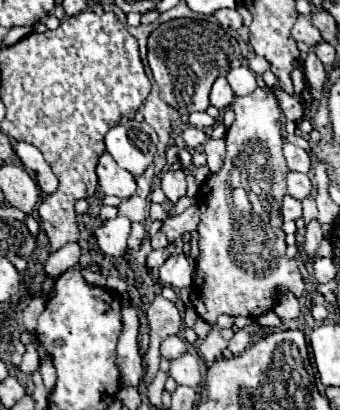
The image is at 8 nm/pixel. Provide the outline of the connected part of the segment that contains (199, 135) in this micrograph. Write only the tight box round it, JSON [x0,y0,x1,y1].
[182,127,206,149]

